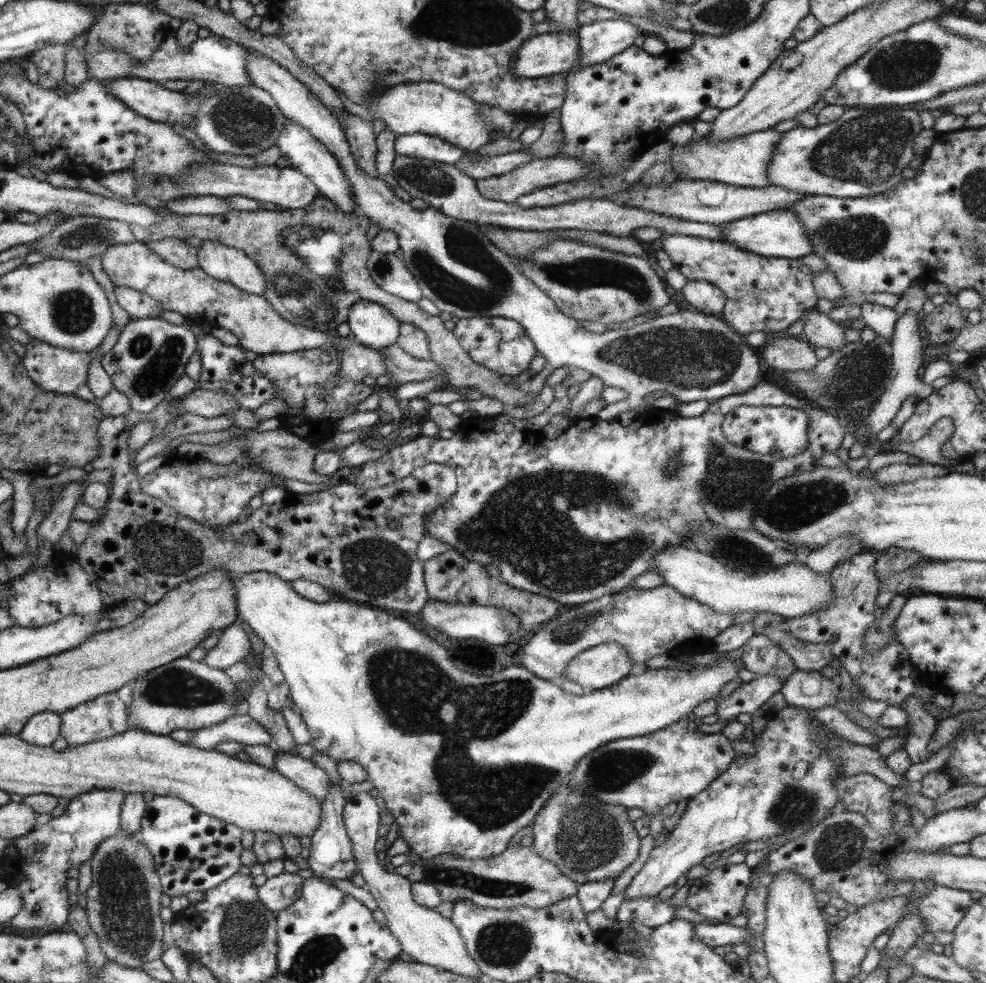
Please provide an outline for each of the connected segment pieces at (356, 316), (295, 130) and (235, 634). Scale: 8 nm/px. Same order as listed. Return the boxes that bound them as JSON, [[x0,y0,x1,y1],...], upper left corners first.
[[347,300,401,350],[275,120,355,214],[201,624,251,670]]

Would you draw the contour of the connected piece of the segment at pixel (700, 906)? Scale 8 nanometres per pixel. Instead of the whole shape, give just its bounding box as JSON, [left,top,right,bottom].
[685,864,753,924]

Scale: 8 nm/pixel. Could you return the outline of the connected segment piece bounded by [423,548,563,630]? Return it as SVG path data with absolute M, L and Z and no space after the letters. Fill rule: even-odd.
M451 548L427 562L423 562L423 572L425 572L425 588L429 594L429 600L437 600L437 602L445 602L445 604L479 604L479 606L493 606L493 608L501 608L501 610L509 610L511 614L515 614L521 622L519 628L523 630L531 630L531 628L539 628L541 624L547 624L549 620L553 620L559 610L563 608L559 602L533 594L533 592L525 592L519 590L511 584L503 584L501 580L495 580L491 576L487 576L485 566L467 560L465 556L453 552Z

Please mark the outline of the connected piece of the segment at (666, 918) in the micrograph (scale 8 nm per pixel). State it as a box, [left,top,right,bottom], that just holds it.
[615,898,677,928]

